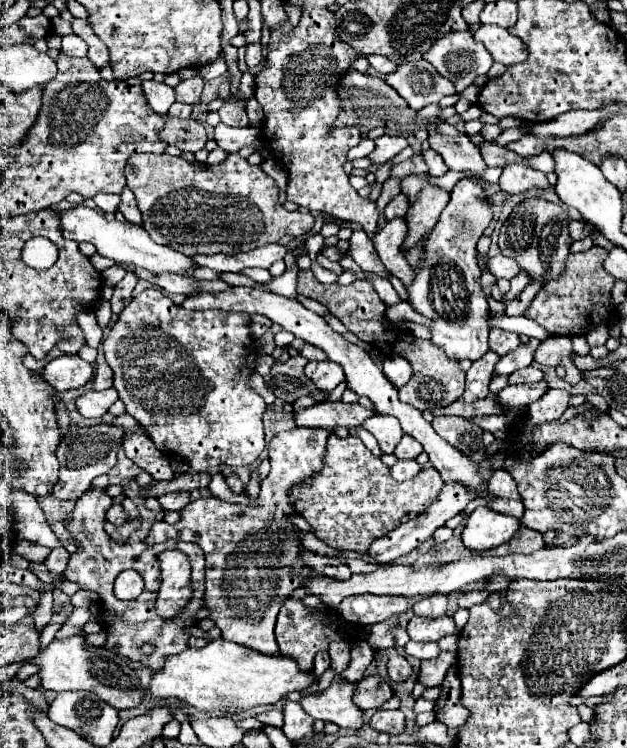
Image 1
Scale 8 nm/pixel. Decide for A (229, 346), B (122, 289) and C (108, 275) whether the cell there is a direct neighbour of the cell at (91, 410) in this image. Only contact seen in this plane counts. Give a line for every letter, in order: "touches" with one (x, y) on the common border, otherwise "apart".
A: touches (116, 391)
B: apart
C: apart

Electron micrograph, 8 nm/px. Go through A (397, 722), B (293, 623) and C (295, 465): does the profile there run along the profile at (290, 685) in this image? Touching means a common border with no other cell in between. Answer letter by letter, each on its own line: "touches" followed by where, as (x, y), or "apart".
A: apart
B: touches (296, 663)
C: touches (248, 647)

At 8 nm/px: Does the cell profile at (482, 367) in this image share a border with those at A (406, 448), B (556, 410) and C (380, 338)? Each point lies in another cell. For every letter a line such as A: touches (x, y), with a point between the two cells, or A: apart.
A: apart
B: apart
C: touches (465, 385)

